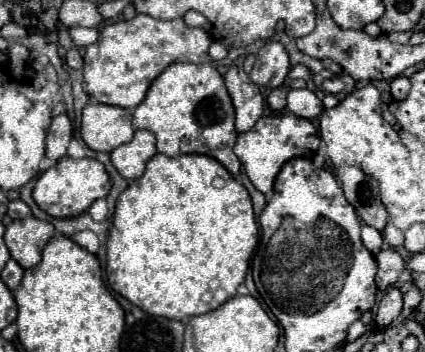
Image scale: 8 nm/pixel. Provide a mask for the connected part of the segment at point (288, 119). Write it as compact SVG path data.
M283 112L283 114L273 114L273 116L261 116L253 128L249 128L237 136L233 152L243 162L245 172L247 172L249 180L253 182L253 186L261 194L267 194L273 190L275 178L287 160L291 160L291 158L313 160L317 156L319 144L321 144L321 140L317 136L313 122L301 120L299 116L293 116L291 112Z

